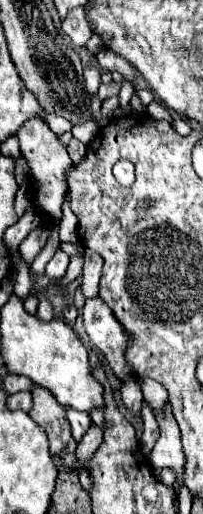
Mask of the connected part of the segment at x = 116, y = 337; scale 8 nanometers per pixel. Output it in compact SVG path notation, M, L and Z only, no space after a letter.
M99 297L87 299L83 307L83 323L89 339L105 355L113 373L121 381L133 377L131 365L125 363L125 351L131 341L131 335L127 333L127 329L123 329L123 325L119 325L117 317Z

